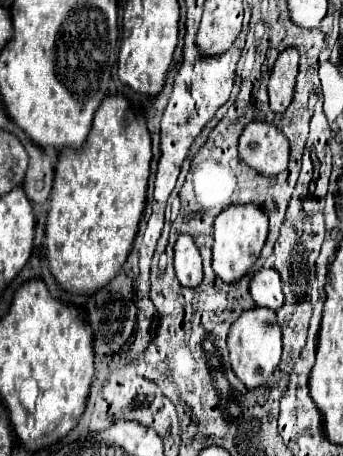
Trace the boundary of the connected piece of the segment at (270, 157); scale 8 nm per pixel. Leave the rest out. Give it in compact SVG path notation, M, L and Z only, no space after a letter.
M252 121L240 135L242 161L264 175L278 175L288 165L290 143L286 135L264 121Z

